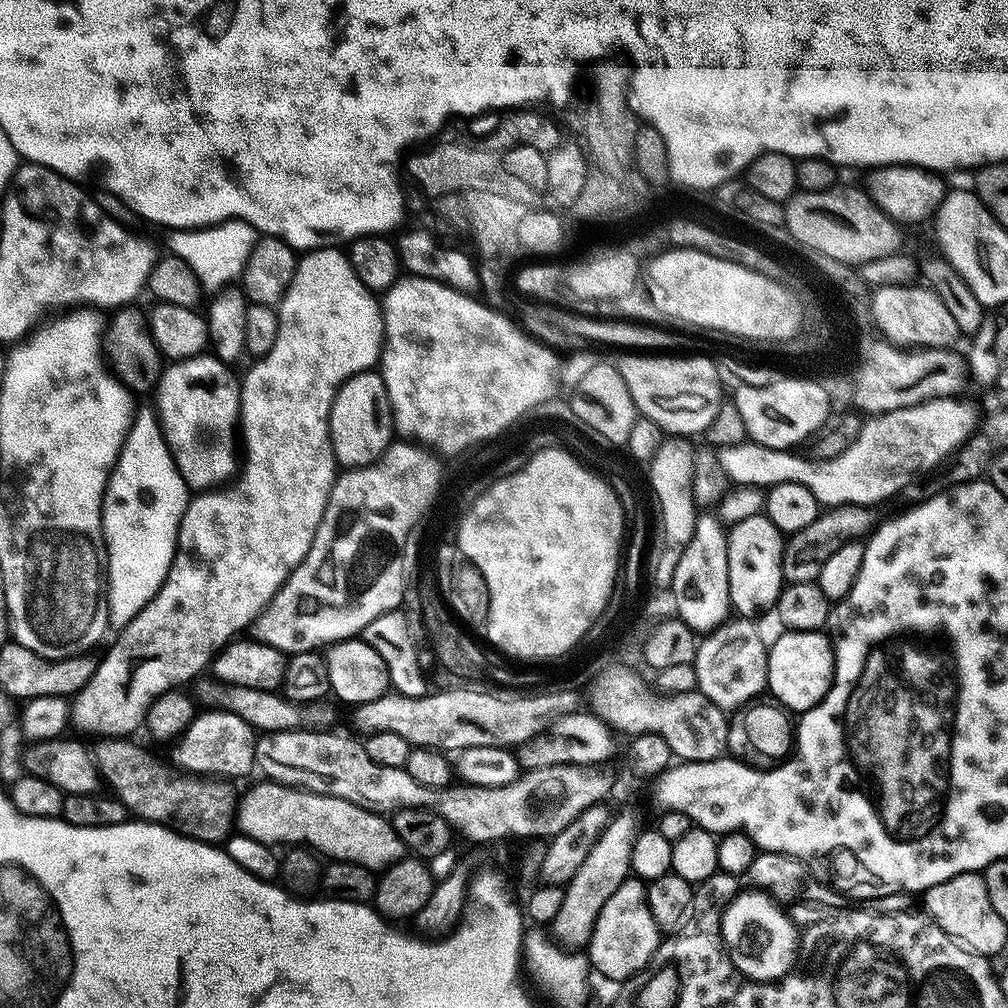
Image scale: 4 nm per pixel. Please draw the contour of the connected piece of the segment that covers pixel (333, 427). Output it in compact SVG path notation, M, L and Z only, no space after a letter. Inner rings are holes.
M379 371L359 372L342 382L330 406L328 429L337 465L344 470L370 466L394 443L392 407Z

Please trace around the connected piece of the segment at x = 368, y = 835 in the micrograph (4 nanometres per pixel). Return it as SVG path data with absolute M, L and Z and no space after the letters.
M263 783L254 785L245 797L239 799L235 823L243 835L273 846L305 844L321 857L332 856L328 858L333 861L354 862L377 874L405 859L402 838L398 838L387 815L361 808L342 798L290 788L287 784Z

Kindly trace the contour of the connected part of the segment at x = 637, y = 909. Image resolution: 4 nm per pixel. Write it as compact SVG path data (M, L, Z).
M629 878L618 886L618 890L614 890L606 906L602 906L602 914L598 914L594 922L586 956L597 973L600 971L608 980L623 982L631 980L634 973L641 972L647 966L661 939L662 933L654 922L654 914L650 914L645 881Z

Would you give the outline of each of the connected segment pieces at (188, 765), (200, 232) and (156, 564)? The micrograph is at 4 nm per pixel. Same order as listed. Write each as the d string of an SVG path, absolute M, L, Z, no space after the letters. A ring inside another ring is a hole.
M204 710L196 715L183 736L175 741L176 760L181 769L192 774L205 774L210 778L233 778L244 776L256 768L256 741L258 733L238 714L219 710Z
M223 220L221 224L212 224L208 228L173 228L167 233L168 248L171 255L182 258L198 278L205 293L215 294L227 287L246 266L250 250L254 250L258 233L244 220Z
M137 411L128 431L126 442L120 451L116 465L108 479L104 491L104 545L108 547L108 566L106 587L108 590L108 622L113 629L119 630L128 623L158 594L158 590L168 577L172 559L176 553L176 539L180 533L182 514L190 499L188 483L182 478L178 466L168 449L164 431L155 411Z

